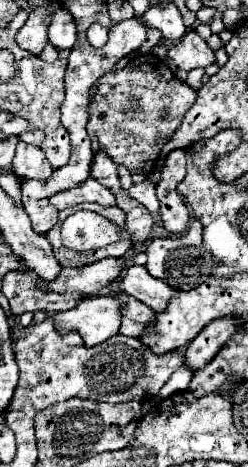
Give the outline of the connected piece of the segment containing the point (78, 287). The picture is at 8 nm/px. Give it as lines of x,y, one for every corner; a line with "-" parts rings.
103,258
95,264
87,264
81,268
63,268
61,276
55,282
39,280
39,288
53,290
53,292
87,292
95,294
101,288
109,286
113,280
121,276
125,268
123,258

